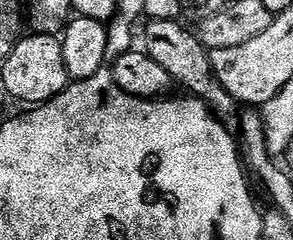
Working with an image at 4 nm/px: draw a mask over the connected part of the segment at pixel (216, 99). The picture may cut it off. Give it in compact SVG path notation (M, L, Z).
M149 20L146 24L144 51L152 61L161 64L169 78L184 85L191 96L198 97L216 114L229 134L240 132L240 109L238 102L226 91L213 75L212 59L209 50L201 43L199 36L184 29L179 20Z

